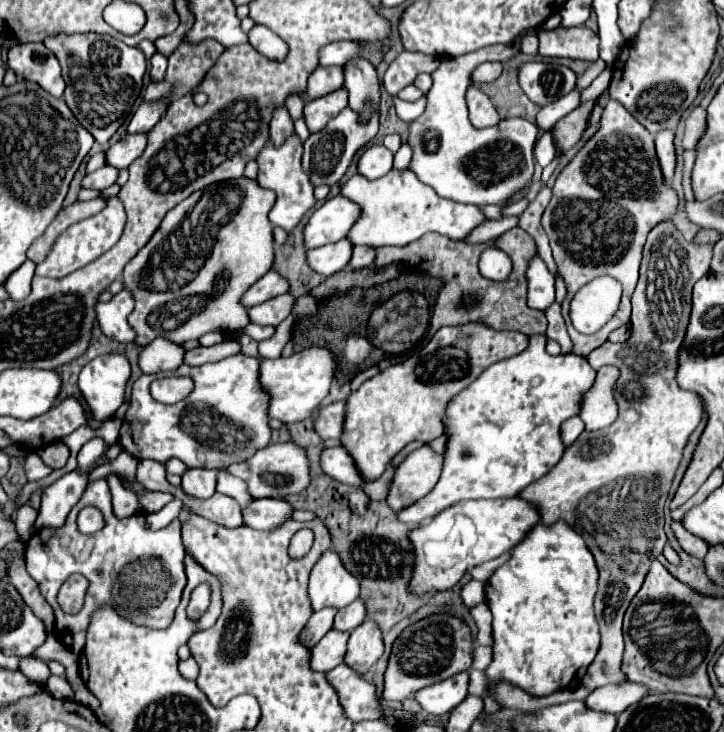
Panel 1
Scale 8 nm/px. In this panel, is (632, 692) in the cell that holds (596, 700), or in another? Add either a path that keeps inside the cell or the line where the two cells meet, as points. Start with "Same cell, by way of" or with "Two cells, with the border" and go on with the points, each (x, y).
Same cell, by way of (614, 702)

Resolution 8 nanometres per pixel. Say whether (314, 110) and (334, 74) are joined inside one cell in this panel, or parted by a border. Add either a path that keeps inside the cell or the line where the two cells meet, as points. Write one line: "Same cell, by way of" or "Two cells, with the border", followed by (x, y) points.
Two cells, with the border (306, 99), (315, 100), (319, 97), (323, 97), (323, 95), (328, 95), (333, 91), (338, 91), (339, 89), (344, 88)

